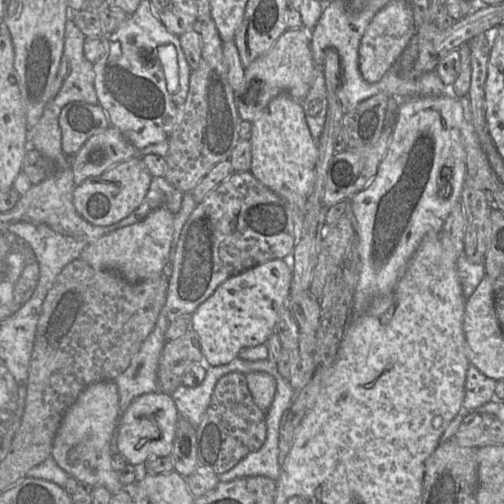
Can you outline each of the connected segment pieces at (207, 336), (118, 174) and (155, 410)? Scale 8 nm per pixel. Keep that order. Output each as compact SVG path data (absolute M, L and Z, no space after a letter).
M280 259L269 260L251 267L220 284L214 293L190 315L190 328L199 337L203 363L208 367L226 365L238 357L243 349L266 344L274 333L281 308L290 297L291 281L292 271Z
M136 156L116 164L105 173L85 180L73 190L73 205L78 215L94 226L110 226L128 217L144 200L152 175Z
M163 391L135 398L125 411L117 439L117 450L128 464L146 463L150 458L168 456L172 452L179 414L170 394Z

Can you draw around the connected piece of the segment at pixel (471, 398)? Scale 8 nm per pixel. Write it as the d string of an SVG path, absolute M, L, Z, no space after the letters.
M470 365L466 373L463 412L474 412L480 406L495 399L497 381Z

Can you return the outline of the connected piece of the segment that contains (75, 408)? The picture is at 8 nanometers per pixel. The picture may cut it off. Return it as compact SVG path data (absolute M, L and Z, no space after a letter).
M100 381L86 387L66 411L54 437L51 457L70 477L92 487L103 486L116 495L125 487L112 467L111 440L119 420L119 394L114 381Z

